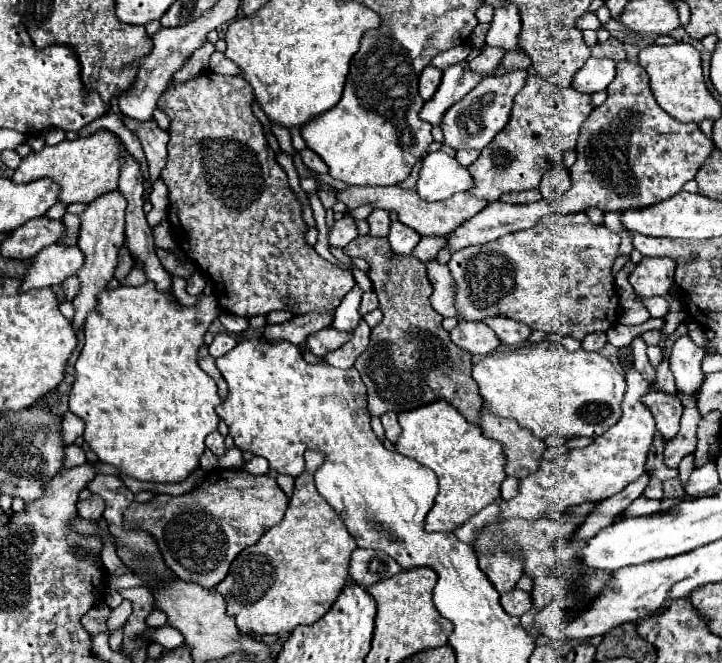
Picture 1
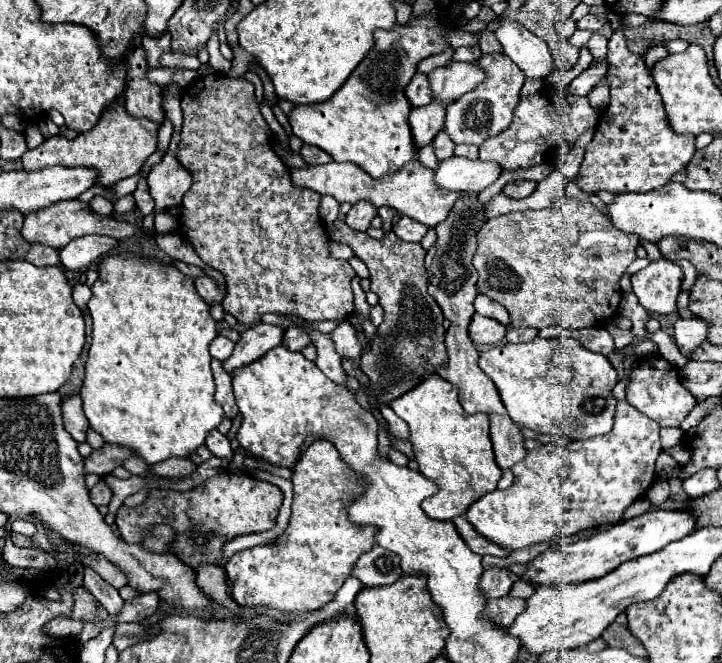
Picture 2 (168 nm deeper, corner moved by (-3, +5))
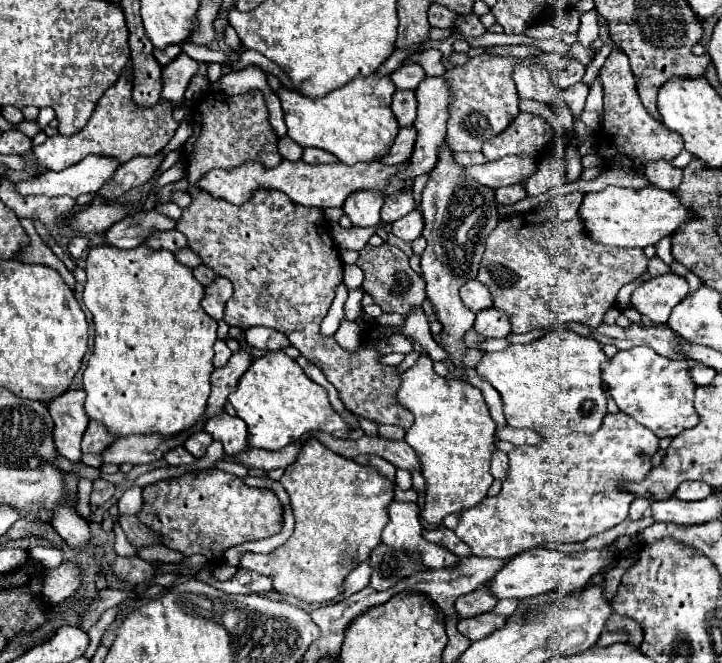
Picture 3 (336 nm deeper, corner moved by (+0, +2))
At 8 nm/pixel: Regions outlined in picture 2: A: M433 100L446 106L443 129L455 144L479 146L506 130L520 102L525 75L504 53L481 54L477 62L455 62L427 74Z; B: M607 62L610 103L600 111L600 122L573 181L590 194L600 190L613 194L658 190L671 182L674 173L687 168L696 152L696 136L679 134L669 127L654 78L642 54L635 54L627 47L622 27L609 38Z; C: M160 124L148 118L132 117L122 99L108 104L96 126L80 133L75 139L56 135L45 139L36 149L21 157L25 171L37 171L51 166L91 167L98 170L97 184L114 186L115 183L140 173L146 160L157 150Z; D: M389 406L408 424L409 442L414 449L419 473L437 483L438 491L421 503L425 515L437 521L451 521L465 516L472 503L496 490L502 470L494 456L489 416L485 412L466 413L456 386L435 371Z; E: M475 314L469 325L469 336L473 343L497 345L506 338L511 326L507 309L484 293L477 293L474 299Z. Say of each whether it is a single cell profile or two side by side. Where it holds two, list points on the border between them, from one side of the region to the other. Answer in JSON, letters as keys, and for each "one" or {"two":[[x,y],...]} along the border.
{"A":{"two":[[476,63],[484,72],[483,79],[472,90],[465,92],[446,106]]},"B":"one","C":"one","D":"one","E":{"two":[[475,313],[478,312],[484,316],[496,318],[507,328]]}}

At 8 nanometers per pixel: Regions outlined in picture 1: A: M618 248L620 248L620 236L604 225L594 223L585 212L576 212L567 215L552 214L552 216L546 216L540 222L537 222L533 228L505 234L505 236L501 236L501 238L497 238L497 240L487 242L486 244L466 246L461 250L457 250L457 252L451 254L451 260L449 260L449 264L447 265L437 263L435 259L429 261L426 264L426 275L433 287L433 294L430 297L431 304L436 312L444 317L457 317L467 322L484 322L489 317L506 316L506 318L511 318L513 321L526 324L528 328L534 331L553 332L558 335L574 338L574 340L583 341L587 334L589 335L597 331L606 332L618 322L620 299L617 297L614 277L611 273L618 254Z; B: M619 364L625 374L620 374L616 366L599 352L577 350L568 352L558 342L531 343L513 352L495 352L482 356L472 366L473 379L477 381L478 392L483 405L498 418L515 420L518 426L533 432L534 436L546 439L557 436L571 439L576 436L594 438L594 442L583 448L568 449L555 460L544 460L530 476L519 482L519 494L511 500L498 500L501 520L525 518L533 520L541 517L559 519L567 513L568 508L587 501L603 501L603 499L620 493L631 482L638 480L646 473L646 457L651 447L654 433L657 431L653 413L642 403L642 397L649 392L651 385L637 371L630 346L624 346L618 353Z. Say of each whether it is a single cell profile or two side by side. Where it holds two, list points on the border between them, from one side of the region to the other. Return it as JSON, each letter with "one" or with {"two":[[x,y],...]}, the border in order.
{"A":{"two":[[447,265],[452,278],[453,303],[457,316]]},"B":{"two":[[624,375],[626,387],[620,402],[620,418],[594,439]]}}

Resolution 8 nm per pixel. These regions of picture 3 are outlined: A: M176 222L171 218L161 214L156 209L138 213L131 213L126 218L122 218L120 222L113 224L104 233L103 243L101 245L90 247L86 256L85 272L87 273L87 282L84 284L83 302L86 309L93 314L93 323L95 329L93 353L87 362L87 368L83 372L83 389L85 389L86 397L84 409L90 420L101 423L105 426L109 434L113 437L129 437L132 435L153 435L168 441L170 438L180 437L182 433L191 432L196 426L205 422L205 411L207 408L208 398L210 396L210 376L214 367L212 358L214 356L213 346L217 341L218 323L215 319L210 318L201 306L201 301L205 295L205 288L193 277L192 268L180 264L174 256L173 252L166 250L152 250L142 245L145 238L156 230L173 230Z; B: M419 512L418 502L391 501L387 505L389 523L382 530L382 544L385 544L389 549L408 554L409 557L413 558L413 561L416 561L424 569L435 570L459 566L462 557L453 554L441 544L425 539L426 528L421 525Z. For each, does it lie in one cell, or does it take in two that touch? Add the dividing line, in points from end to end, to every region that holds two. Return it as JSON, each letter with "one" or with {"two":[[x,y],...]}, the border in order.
{"A":{"two":[[102,244],[110,244],[119,248],[132,248],[141,245]]},"B":"one"}

